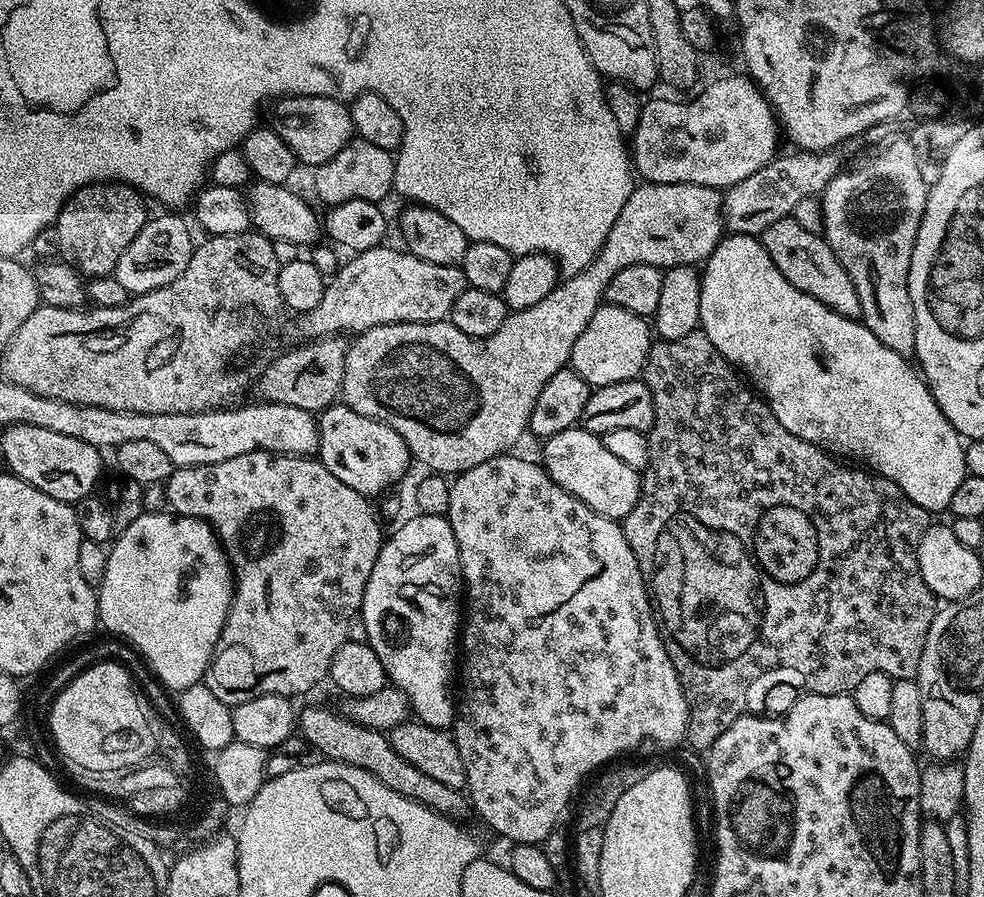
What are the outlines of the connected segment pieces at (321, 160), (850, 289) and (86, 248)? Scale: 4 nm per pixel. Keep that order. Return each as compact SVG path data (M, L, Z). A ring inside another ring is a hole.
M286 96L275 101L270 127L290 146L301 165L325 164L354 138L352 109L345 101L325 96Z
M789 218L774 222L774 226L766 226L766 230L760 233L758 239L763 244L766 254L770 254L782 278L790 282L790 286L810 294L838 314L859 317L860 303L858 292L854 290L854 282L850 282L850 274L846 274L842 262L834 258L834 252L830 250L819 231L811 232L810 229L803 228L796 218Z
M105 182L79 188L60 211L54 225L57 241L60 244L59 255L85 278L113 275L118 266L118 260L122 258L122 254L126 254L126 248L130 246L130 242L138 238L138 230L142 230L142 226L146 226L150 218L147 206L149 207L145 197L131 184Z

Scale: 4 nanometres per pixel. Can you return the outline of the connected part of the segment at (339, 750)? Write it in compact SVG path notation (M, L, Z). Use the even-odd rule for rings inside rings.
M312 704L309 708L301 707L298 712L298 732L299 735L304 735L305 742L314 751L321 752L319 755L323 759L336 760L339 764L358 766L358 770L366 770L366 774L374 774L374 778L378 778L378 782L382 782L382 786L390 786L390 790L394 790L422 806L432 808L434 811L442 813L443 816L449 818L459 817L458 814L463 810L464 804L466 808L466 796L461 789L445 786L444 783L437 782L434 778L422 774L422 770L418 770L418 766L410 766L410 762L406 762L406 758L401 758L395 753L394 746L390 746L385 733L378 730L370 730L366 726L354 722L351 718L345 716L343 711L336 709L335 712L334 709L323 708L320 704Z

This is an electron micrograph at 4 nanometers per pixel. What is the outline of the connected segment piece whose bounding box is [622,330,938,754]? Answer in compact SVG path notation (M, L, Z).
M697 330L686 334L686 338L660 340L653 343L652 348L648 351L648 361L644 363L642 379L652 395L654 414L656 415L652 427L647 431L650 442L650 462L642 473L638 502L634 506L634 510L630 510L630 514L624 517L622 527L626 534L626 542L630 542L630 550L634 550L634 558L642 570L644 585L648 587L648 599L652 601L652 610L656 613L656 624L660 627L660 636L664 639L664 645L670 654L670 662L674 662L674 670L684 688L684 697L688 703L686 744L689 744L694 751L700 752L700 754L707 753L708 749L714 746L714 742L718 742L720 735L739 716L763 713L765 711L764 703L767 702L768 695L775 688L782 687L783 684L788 688L804 688L800 690L813 696L843 696L852 693L858 686L858 682L862 682L862 678L866 678L866 674L881 672L891 676L893 681L915 678L920 672L920 659L922 658L922 650L926 646L926 634L930 634L930 626L938 611L937 598L930 590L930 586L926 586L926 582L922 578L922 570L918 566L918 542L922 538L922 534L928 529L929 512L922 506L910 502L910 498L906 498L906 494L902 494L902 490L898 490L898 486L894 486L894 482L890 482L886 477L877 476L860 466L843 468L840 465L843 463L835 455L825 452L824 449L818 448L794 434L790 434L790 430L786 430L786 426L782 426L782 422L778 422L778 418L774 418L774 414L768 409L767 403L747 383L744 383L745 385L740 384L741 377L738 375L737 369L729 364L726 358L722 358L722 354L718 354L714 342L710 342L710 338L706 338L703 331Z

